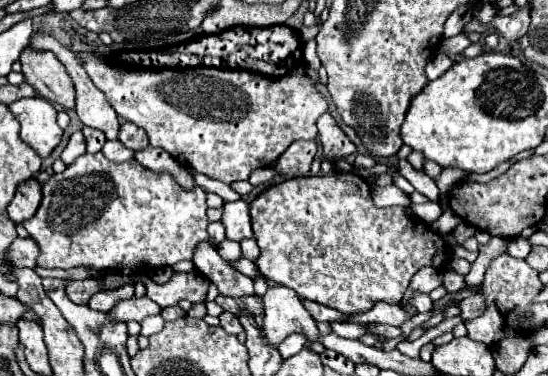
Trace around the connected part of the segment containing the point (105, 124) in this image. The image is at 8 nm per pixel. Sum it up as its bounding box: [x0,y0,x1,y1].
[28,32,120,140]

